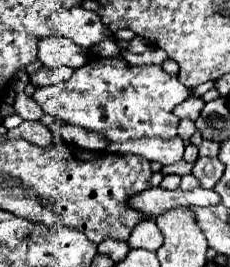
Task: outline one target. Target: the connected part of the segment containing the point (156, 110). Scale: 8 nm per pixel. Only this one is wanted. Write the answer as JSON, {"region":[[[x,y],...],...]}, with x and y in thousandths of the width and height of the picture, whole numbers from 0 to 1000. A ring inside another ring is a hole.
{"region":[[[522,206],[391,221],[322,266],[313,296],[217,326],[165,326],[148,348],[148,371],[191,423],[365,483],[452,498],[470,528],[765,513],[774,438],[748,423],[748,401],[817,363],[826,333],[696,243],[557,243]]]}

